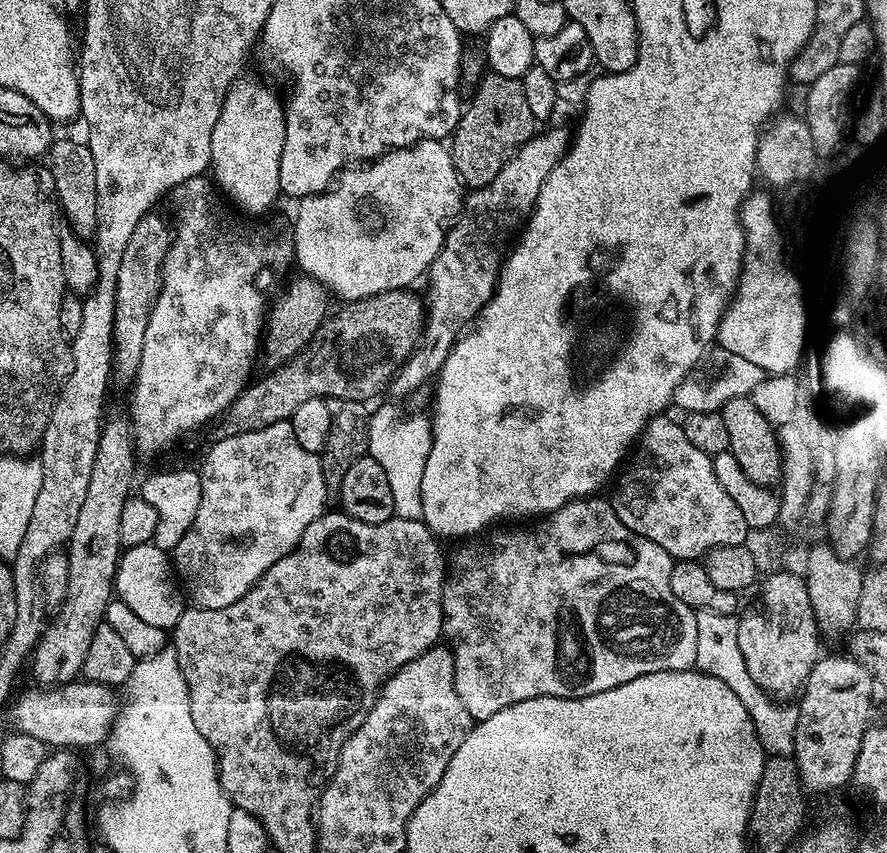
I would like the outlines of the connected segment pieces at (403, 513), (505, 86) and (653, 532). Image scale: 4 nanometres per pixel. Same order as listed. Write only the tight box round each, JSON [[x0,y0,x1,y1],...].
[[367,404,432,520],[450,70,538,189],[610,414,750,561]]

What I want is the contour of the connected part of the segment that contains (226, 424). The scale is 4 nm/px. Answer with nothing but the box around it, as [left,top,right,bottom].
[207,290,426,441]

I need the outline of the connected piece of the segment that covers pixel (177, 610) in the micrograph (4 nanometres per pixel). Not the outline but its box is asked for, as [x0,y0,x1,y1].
[114,542,186,630]

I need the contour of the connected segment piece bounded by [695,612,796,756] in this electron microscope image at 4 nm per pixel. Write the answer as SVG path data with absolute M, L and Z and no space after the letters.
M713 612L696 613L697 640L695 667L724 682L746 708L765 753L773 756L792 756L796 750L796 708L779 708L777 701L760 688L746 670L742 650L738 650L738 620L735 615L723 616Z

